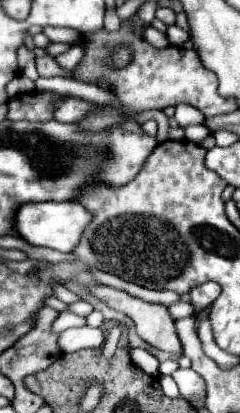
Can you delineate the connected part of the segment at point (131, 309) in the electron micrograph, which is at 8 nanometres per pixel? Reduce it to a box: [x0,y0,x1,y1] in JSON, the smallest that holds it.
[90,285,182,355]

